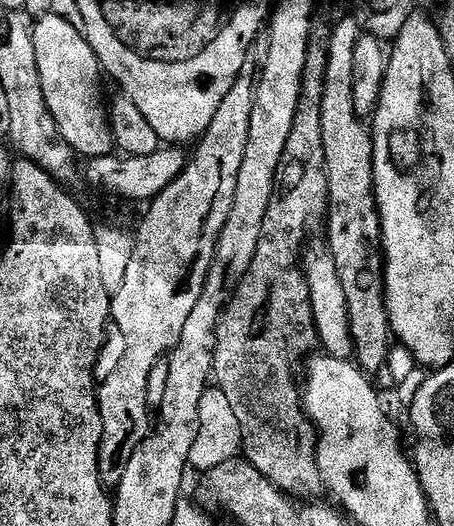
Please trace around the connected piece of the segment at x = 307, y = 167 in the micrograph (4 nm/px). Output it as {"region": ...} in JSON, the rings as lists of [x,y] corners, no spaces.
{"region":[[[321,25],[315,26],[312,31],[302,78],[302,96],[298,99],[296,121],[292,121],[292,133],[284,149],[282,164],[278,166],[276,194],[274,200],[268,205],[268,213],[264,217],[262,236],[260,243],[256,245],[256,257],[252,257],[252,265],[248,273],[244,273],[240,285],[234,291],[234,296],[230,298],[230,303],[222,311],[218,322],[212,372],[213,382],[222,390],[224,397],[228,397],[232,410],[240,420],[241,454],[249,463],[256,465],[256,469],[260,469],[260,473],[264,473],[264,477],[268,477],[272,485],[276,485],[286,495],[299,501],[317,500],[321,496],[318,494],[323,494],[324,491],[318,464],[318,430],[314,428],[312,420],[306,416],[306,408],[302,405],[300,383],[299,380],[294,380],[294,362],[302,358],[305,360],[319,346],[310,290],[306,284],[306,273],[300,266],[300,260],[307,246],[306,238],[323,230],[330,210],[324,141],[320,129],[322,116],[320,105],[324,93],[324,73],[328,65],[327,35],[327,28],[324,29]]]}

